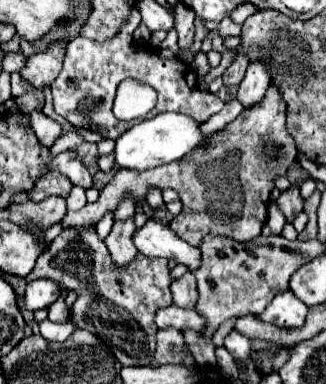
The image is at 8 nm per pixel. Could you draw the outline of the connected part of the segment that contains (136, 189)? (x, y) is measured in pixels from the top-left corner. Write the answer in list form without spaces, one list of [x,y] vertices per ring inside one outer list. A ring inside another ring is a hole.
[[[269,86],[263,102],[255,108],[243,110],[239,118],[235,118],[223,132],[215,134],[203,146],[197,146],[185,158],[175,160],[171,164],[163,164],[159,168],[151,168],[151,172],[127,172],[117,170],[111,182],[101,190],[99,200],[83,206],[77,212],[67,212],[61,226],[63,228],[95,228],[97,222],[107,214],[115,212],[119,202],[125,196],[131,196],[135,204],[146,201],[149,188],[159,190],[175,190],[181,196],[183,210],[177,218],[173,218],[171,230],[187,240],[191,246],[197,246],[205,234],[223,234],[231,236],[239,242],[253,240],[261,236],[261,228],[267,220],[269,194],[273,190],[273,178],[287,172],[287,168],[297,158],[295,140],[285,130],[285,102],[279,96],[275,86]],[[265,146],[275,146],[277,156],[267,156]],[[207,220],[213,220],[213,230],[207,226]]]

